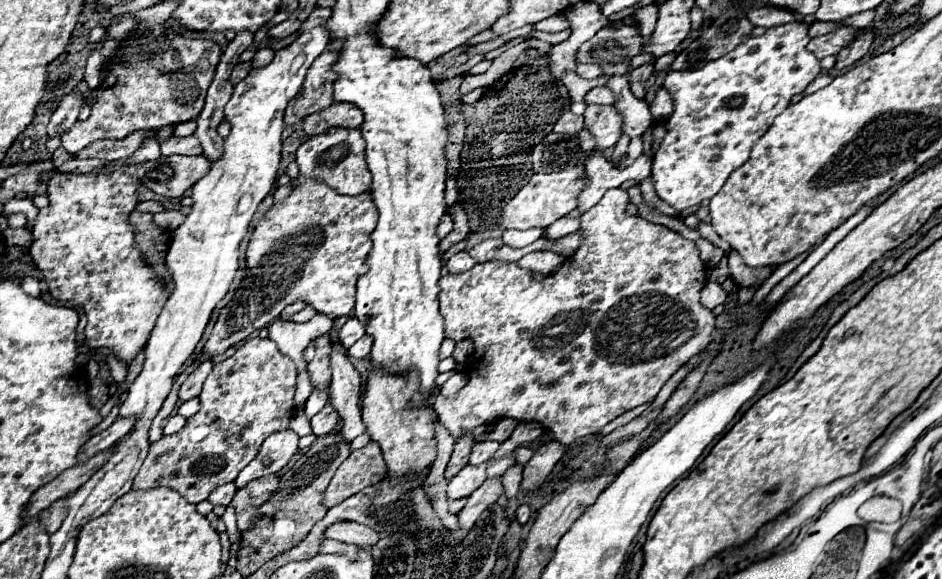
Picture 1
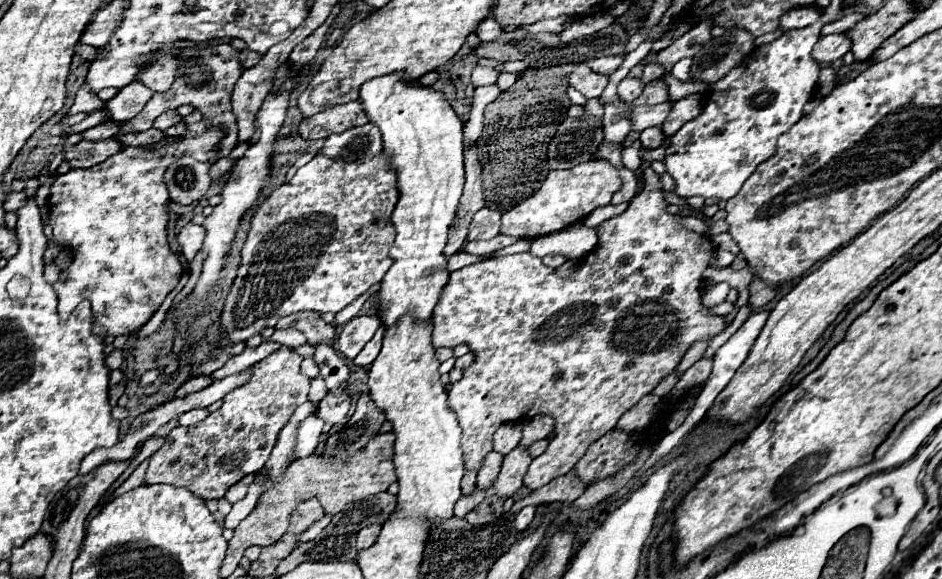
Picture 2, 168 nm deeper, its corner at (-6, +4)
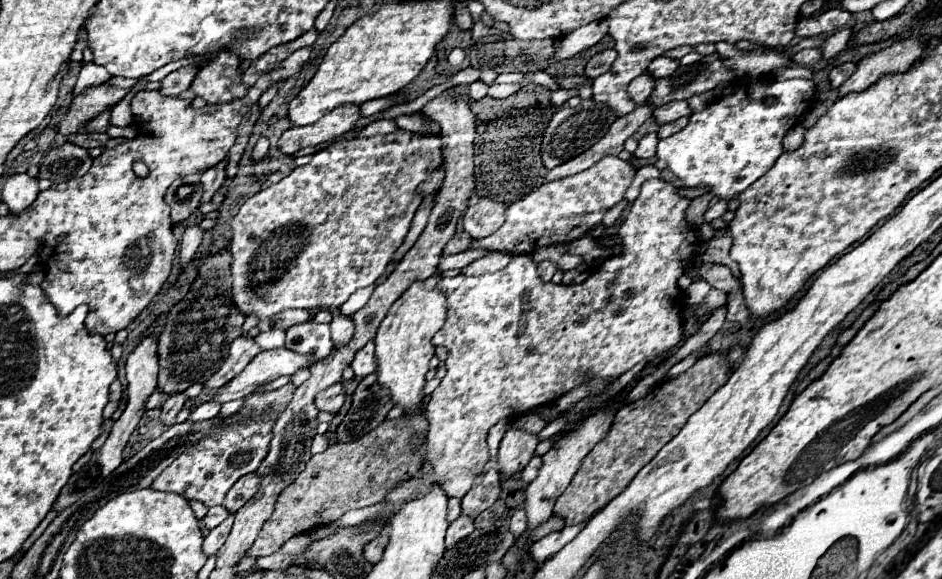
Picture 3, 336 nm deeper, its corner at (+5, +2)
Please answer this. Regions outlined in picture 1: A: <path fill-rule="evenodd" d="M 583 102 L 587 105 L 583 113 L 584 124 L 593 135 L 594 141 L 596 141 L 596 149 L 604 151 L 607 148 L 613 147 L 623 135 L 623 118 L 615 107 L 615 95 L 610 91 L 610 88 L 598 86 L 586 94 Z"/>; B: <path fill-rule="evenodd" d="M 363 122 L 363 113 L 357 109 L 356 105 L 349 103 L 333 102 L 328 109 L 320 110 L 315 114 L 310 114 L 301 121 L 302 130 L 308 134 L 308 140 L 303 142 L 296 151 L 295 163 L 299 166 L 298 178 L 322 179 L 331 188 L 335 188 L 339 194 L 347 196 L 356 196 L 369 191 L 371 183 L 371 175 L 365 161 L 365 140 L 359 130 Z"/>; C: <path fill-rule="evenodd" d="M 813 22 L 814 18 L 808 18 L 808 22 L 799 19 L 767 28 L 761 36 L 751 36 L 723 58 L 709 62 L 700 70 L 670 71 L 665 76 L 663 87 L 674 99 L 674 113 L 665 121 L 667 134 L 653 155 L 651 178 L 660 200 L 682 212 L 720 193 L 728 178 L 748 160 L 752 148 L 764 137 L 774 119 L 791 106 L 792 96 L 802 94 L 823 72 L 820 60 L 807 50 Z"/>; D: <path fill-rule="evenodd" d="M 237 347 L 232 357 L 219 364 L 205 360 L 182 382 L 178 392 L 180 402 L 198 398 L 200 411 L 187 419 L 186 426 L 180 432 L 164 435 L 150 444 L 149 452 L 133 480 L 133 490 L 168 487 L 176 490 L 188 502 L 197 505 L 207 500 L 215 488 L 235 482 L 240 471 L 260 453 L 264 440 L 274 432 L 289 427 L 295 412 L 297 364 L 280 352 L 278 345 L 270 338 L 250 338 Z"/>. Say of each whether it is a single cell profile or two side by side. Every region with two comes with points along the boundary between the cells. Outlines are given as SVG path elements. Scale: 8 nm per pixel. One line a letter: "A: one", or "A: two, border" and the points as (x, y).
A: two, border (587, 105), (589, 103), (614, 105)
B: two, border (358, 128), (331, 128), (324, 133), (308, 137)
C: one
D: two, border (214, 364), (205, 378), (201, 392), (197, 397)

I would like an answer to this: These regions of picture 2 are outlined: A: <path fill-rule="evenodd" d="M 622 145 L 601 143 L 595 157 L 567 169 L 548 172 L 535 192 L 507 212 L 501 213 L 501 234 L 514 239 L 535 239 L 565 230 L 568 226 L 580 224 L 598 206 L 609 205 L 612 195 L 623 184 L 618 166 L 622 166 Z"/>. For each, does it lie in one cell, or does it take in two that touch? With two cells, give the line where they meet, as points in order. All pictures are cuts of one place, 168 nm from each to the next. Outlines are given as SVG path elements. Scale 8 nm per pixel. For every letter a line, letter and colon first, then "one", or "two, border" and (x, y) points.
A: two, border (594, 157), (606, 159), (616, 168)

